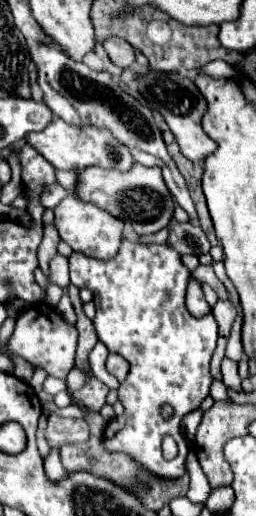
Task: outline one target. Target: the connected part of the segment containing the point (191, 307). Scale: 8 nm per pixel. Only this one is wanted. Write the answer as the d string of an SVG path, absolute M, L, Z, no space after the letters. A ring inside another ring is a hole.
M190 277L188 289L186 289L186 307L194 317L202 317L210 311L210 305L206 303L202 293L202 281L196 281L194 277Z

